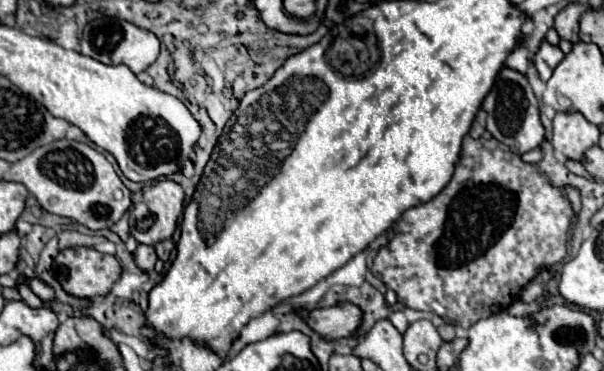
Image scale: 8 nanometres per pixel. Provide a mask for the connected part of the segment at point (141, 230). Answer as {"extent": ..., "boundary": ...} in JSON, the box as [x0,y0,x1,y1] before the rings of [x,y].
{"extent":[130,179,184,245],"boundary":[[[158,179],[152,187],[144,191],[142,201],[134,205],[134,211],[130,213],[130,233],[138,243],[146,243],[146,245],[156,245],[158,241],[170,239],[178,227],[183,210],[184,189],[182,185],[170,179]]]}

